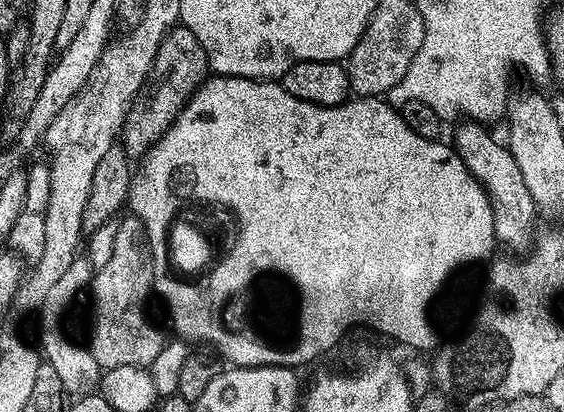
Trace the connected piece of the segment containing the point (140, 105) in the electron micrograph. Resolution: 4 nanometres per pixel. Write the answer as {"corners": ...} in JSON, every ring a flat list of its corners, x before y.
{"corners":[[177,25,170,33,166,33,162,45,158,45,158,57,154,57,148,80,134,97,132,108,124,118,122,146,129,160,143,160,150,148,172,128,172,123,180,116,181,109,209,75,206,53,202,45,198,45,198,37,194,37,190,29]]}

